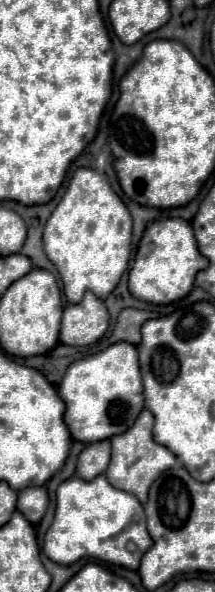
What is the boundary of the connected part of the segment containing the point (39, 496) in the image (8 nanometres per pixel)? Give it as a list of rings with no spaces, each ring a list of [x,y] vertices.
[[[44,486],[24,488],[18,492],[18,510],[30,520],[32,524],[38,524],[46,512],[48,506],[48,494]]]

